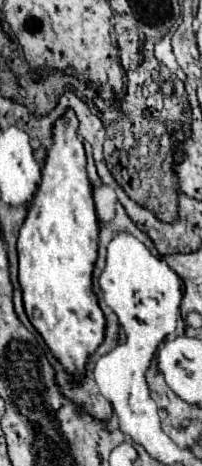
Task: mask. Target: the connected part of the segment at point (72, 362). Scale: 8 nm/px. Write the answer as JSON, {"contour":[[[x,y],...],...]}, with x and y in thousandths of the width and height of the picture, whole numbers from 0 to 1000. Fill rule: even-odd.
{"contour":[[[327,234],[307,251],[277,255],[267,264],[267,277],[257,277],[257,311],[228,328],[228,341],[218,341],[218,358],[208,358],[208,384],[198,384],[198,397],[139,440],[139,461],[119,470],[119,483],[99,491],[99,504],[89,504],[89,556],[99,556],[99,612],[109,612],[109,633],[119,633],[119,663],[129,663],[129,676],[149,685],[149,693],[178,702],[178,710],[218,723],[228,740],[248,745],[248,753],[267,758],[267,766],[327,788],[337,800],[356,800],[366,809],[396,809],[416,800],[416,783],[426,783],[426,770],[446,766],[446,758],[465,758],[465,749],[505,736],[505,723],[515,723],[515,702],[525,702],[525,689],[515,689],[515,676],[485,659],[485,642],[455,624],[455,577],[465,577],[465,564],[475,564],[475,552],[485,552],[485,461],[475,461],[475,448],[465,448],[465,431],[455,431],[455,397],[436,388],[436,371],[426,371],[426,333],[416,333],[416,315],[406,315],[406,303],[386,298],[386,255],[376,255],[376,242],[366,234]]]}

